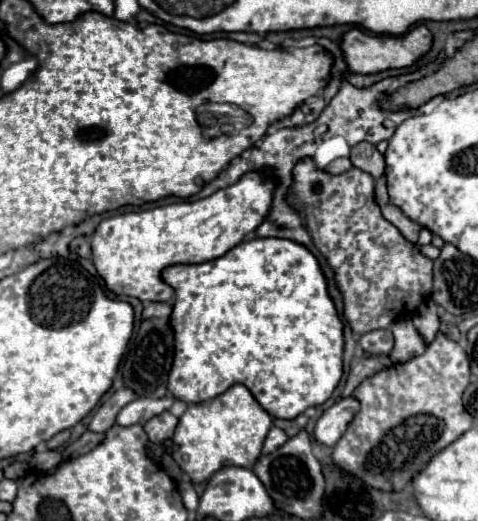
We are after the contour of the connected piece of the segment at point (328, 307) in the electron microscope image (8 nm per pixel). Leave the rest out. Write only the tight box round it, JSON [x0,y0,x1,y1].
[162,239,344,419]

